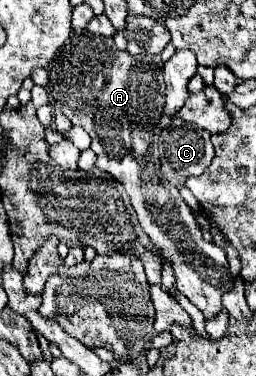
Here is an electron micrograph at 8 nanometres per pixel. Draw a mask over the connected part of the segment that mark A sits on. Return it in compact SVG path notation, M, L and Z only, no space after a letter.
M82 32L82 34L70 36L68 44L58 50L54 62L50 64L50 82L46 90L48 90L48 96L60 106L62 114L72 122L72 126L82 126L90 134L92 138L90 148L98 156L96 166L112 174L114 180L126 186L126 192L132 208L136 210L138 222L150 238L150 244L152 244L150 250L158 252L162 262L164 260L172 262L178 292L184 294L192 304L196 304L204 312L204 316L210 320L222 310L222 294L230 290L230 284L234 284L234 278L230 276L224 250L202 238L202 230L192 210L182 200L178 188L166 182L160 174L158 136L162 132L160 118L162 118L164 94L166 94L162 64L164 62L160 60L160 56L132 56L126 50L118 50L112 38L102 38L90 32Z

